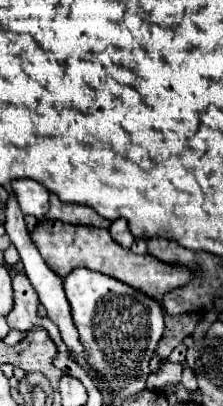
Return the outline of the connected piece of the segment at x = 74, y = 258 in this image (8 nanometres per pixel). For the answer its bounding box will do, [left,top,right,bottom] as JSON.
[30,221,194,301]

